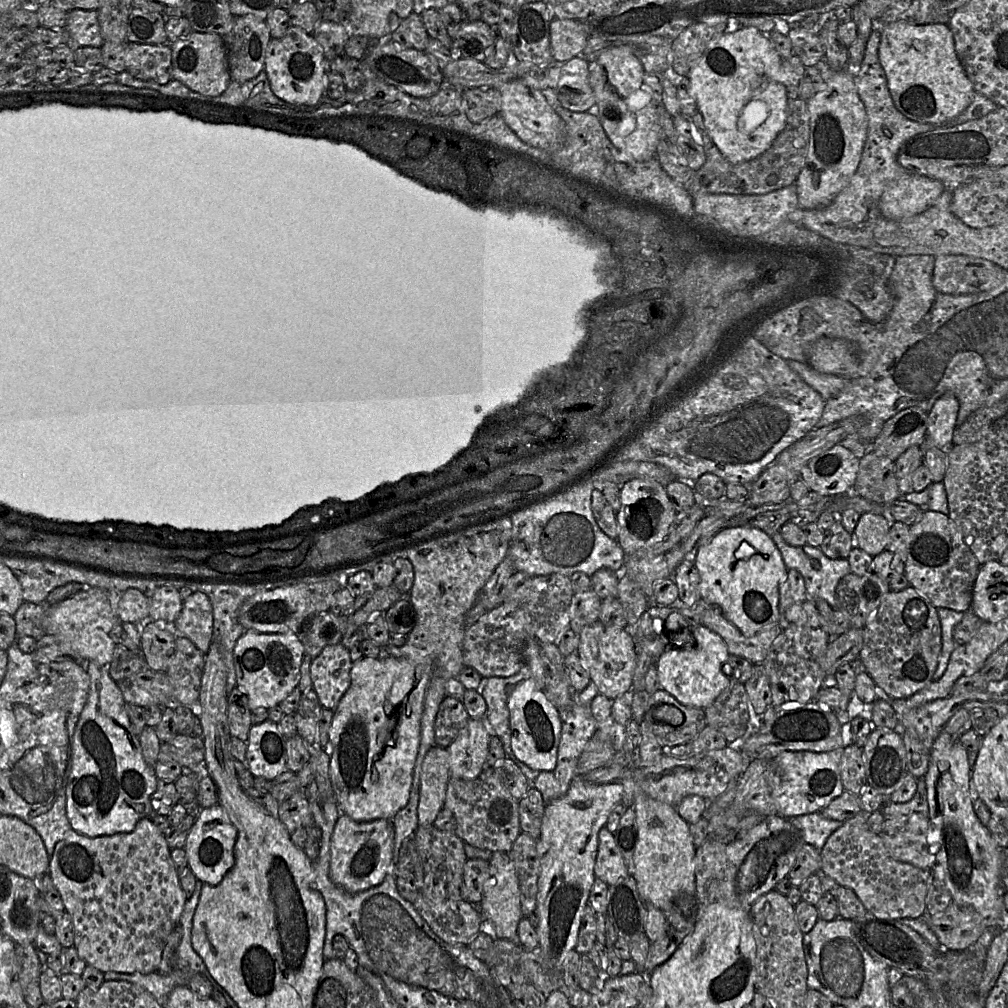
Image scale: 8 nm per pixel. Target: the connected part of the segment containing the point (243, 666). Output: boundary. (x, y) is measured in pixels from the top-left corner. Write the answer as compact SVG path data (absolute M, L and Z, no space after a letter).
M244 630L234 647L236 686L247 695L248 707L252 712L280 704L298 686L304 655L299 635L263 634Z

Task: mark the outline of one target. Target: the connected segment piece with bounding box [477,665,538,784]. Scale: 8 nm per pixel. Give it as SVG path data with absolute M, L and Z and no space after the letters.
M525 665L518 673L512 676L482 677L477 690L481 693L487 705L484 722L490 729L490 735L497 735L500 738L506 756L521 769L528 782L532 784L538 775L538 771L531 769L528 765L520 761L511 748L511 729L507 707L508 696L505 692L507 684L517 685L530 676L531 672Z

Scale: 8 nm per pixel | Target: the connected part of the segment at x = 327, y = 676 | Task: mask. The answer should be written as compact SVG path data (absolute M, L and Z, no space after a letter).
M341 643L326 646L312 659L310 675L323 708L335 710L351 684L353 662L350 651Z

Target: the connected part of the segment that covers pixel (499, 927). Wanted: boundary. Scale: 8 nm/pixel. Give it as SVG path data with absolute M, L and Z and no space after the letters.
M492 852L489 861L489 878L484 883L482 899L480 901L483 918L493 922L496 937L499 939L515 940L520 919L523 917L521 910L519 881L514 864L507 852Z

